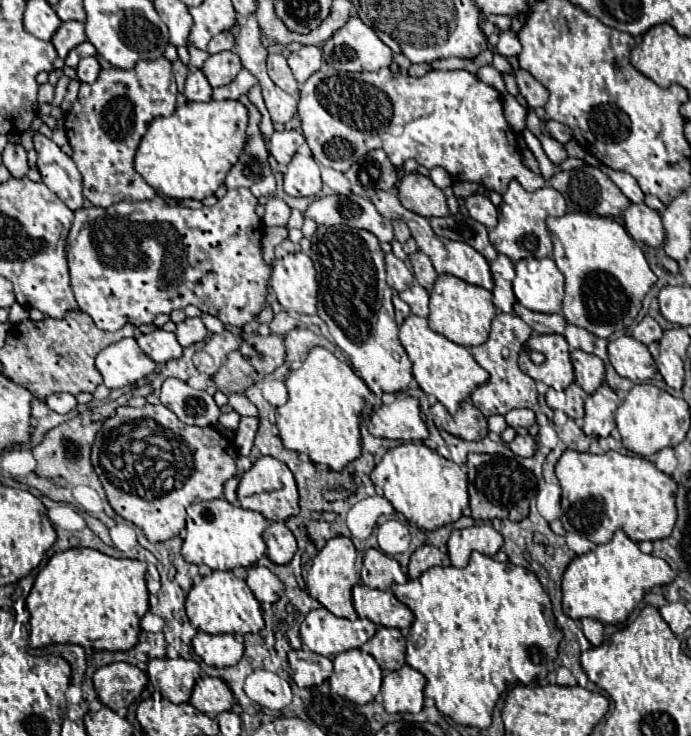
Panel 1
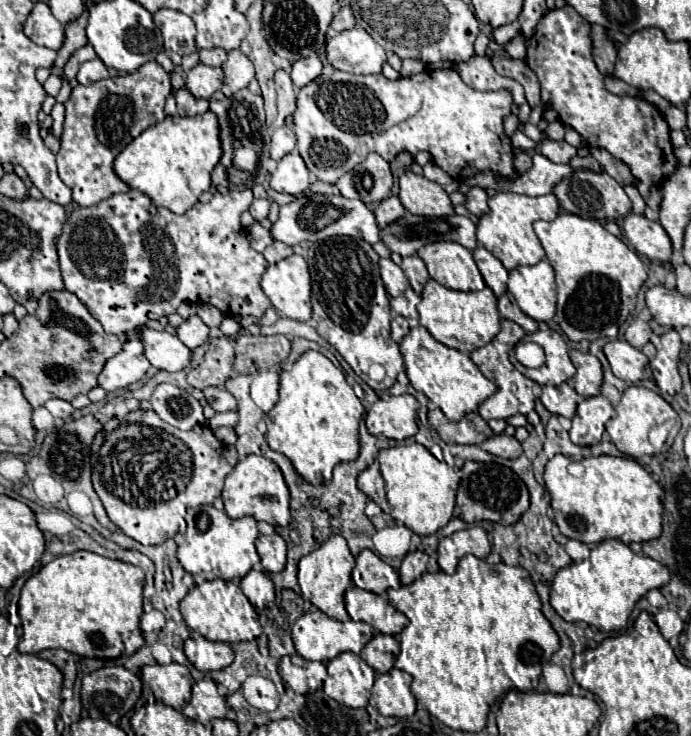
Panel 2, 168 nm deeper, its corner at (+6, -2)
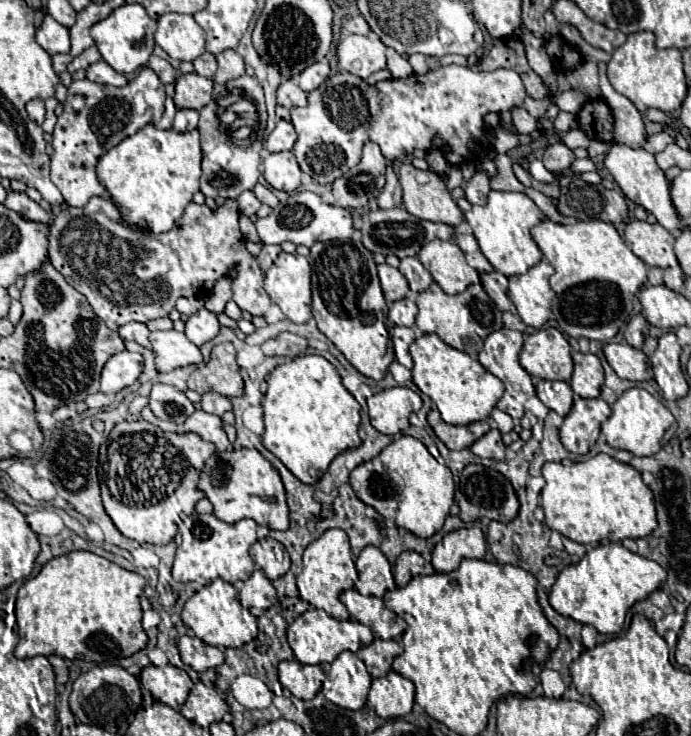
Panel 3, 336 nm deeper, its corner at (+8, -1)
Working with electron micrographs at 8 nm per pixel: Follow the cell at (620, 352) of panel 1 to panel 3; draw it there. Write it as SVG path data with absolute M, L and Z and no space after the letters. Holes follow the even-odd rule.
M606 343L604 355L620 379L650 381L654 377L648 357L640 349L630 347L628 343Z

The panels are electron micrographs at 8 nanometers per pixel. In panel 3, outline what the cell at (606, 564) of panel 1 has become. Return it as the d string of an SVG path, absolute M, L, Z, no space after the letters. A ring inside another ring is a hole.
M608 543L608 545L598 545L594 547L592 551L588 551L578 563L566 567L556 583L552 585L550 589L550 605L562 615L562 617L570 617L578 623L586 623L586 625L592 625L596 627L600 633L608 633L608 635L614 635L614 633L620 633L620 629L624 627L624 619L626 619L626 613L628 609L640 601L640 599L646 599L648 593L660 589L662 585L666 583L666 571L656 563L656 561L650 561L638 553L632 553L628 551L626 547L622 547L620 543Z

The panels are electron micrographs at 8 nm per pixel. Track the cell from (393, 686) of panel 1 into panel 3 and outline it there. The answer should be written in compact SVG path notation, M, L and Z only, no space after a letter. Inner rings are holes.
M390 671L386 677L372 679L366 705L384 719L404 717L414 705L414 683L396 671Z

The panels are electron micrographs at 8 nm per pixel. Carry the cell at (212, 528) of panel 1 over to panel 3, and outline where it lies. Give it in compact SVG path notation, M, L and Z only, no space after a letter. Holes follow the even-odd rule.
M192 513L184 519L180 525L180 535L182 543L176 551L176 559L172 565L172 577L176 581L196 581L202 585L212 583L216 577L236 583L236 581L246 581L250 573L254 571L254 561L248 555L248 549L256 541L256 521L252 519L240 519L236 523L226 523L220 521L216 515L206 513Z

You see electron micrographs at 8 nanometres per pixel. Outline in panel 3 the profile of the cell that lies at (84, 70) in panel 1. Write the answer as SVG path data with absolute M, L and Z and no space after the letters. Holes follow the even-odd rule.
M102 59L86 69L86 79L94 83L102 83L102 85L114 85L114 87L124 87L128 83L124 75L114 73L114 69L110 69L110 65L106 65L106 61Z

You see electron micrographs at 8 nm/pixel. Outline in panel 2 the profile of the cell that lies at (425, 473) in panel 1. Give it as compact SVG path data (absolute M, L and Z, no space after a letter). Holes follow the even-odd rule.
M418 442L382 450L376 460L380 466L380 480L374 480L372 466L358 476L358 488L370 500L418 536L430 536L448 524L452 518L460 476L446 462L438 462Z

